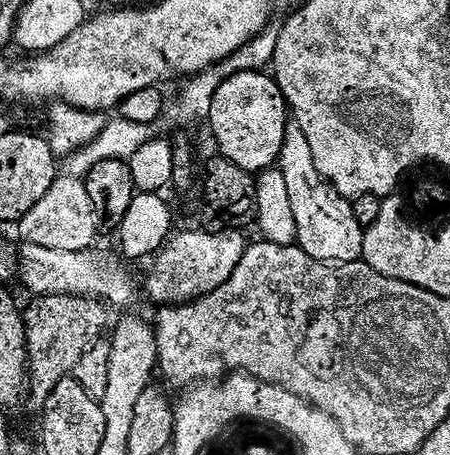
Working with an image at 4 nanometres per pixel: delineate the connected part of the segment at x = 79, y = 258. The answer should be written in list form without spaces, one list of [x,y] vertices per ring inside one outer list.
[[[26,244],[22,248],[22,252],[20,251],[20,280],[26,284],[27,291],[31,295],[37,291],[66,293],[66,290],[69,290],[80,293],[80,295],[88,293],[90,297],[114,307],[130,306],[134,302],[134,297],[138,293],[140,294],[140,286],[131,284],[130,278],[127,278],[126,273],[124,273],[128,267],[127,263],[118,266],[114,262],[117,253],[101,254],[98,248],[62,252],[51,248],[42,248],[38,244]]]

